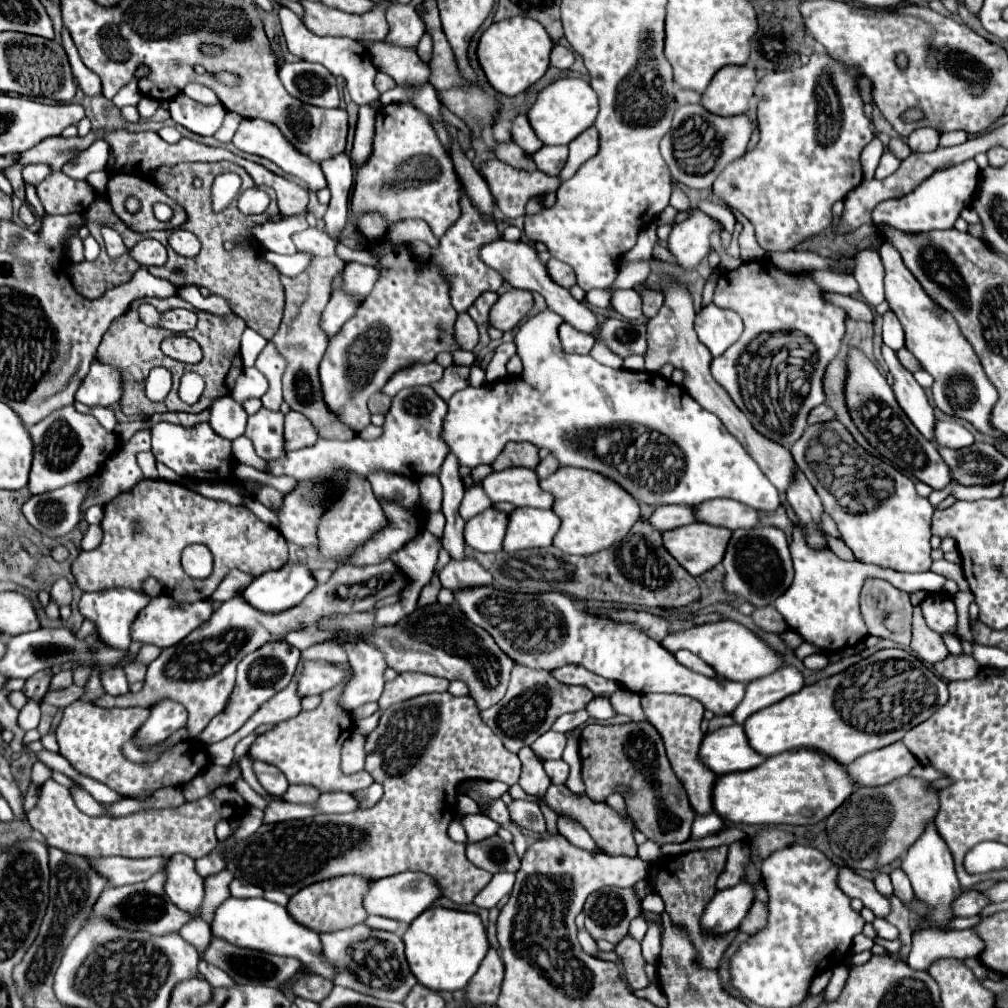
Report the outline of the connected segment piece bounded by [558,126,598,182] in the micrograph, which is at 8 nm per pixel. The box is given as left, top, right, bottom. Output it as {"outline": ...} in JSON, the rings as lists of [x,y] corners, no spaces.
{"outline":[[[590,126],[588,130],[584,130],[580,136],[576,136],[572,142],[570,142],[570,156],[560,172],[560,182],[568,180],[574,176],[574,172],[588,160],[592,158],[596,152],[598,152],[598,132],[594,126]]]}

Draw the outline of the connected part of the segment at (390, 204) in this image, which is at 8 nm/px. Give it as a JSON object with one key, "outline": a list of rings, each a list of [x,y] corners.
{"outline":[[[412,102],[382,106],[376,112],[372,154],[356,170],[356,184],[352,192],[354,230],[358,230],[358,218],[362,214],[374,212],[386,220],[388,230],[402,220],[422,218],[430,224],[434,236],[442,236],[446,228],[460,218],[460,198],[460,178],[428,116]]]}

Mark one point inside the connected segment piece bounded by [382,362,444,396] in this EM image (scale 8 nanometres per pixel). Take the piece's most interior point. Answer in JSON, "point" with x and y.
{"point":[425,373]}

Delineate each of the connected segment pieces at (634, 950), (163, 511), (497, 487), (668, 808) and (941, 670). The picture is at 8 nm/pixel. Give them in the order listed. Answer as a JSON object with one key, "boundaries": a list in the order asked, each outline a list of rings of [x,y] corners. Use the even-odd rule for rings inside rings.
{"boundaries":[[[[626,936],[620,944],[616,944],[616,954],[622,960],[622,968],[624,968],[624,976],[626,976],[628,986],[632,990],[646,988],[650,984],[650,980],[646,978],[646,972],[644,972],[646,960],[642,958],[640,944],[636,940],[632,940],[630,936]]],[[[140,480],[130,492],[112,498],[104,508],[102,530],[102,544],[96,550],[80,552],[70,568],[74,582],[82,592],[96,592],[114,586],[142,592],[142,582],[154,576],[174,602],[192,604],[210,598],[232,568],[262,576],[288,562],[284,536],[276,528],[260,522],[248,508],[236,508],[226,502],[204,498],[166,480]],[[134,522],[140,522],[138,534],[134,534]],[[196,542],[208,546],[214,556],[214,570],[204,580],[188,578],[180,566],[182,550]]],[[[506,468],[492,472],[482,480],[486,496],[496,502],[512,502],[514,506],[552,508],[554,498],[538,486],[538,478],[528,468]]],[[[642,722],[626,724],[588,724],[582,730],[580,740],[580,758],[582,758],[582,778],[586,794],[602,802],[618,788],[628,788],[626,806],[636,828],[644,832],[652,842],[686,842],[690,838],[690,826],[694,822],[694,810],[688,804],[684,786],[676,780],[676,774],[670,768],[662,736],[658,730]]],[[[948,654],[942,662],[936,662],[934,664],[934,670],[940,678],[944,678],[946,682],[950,680],[966,680],[970,676],[974,676],[978,672],[980,664],[968,656],[968,654]]]]}

